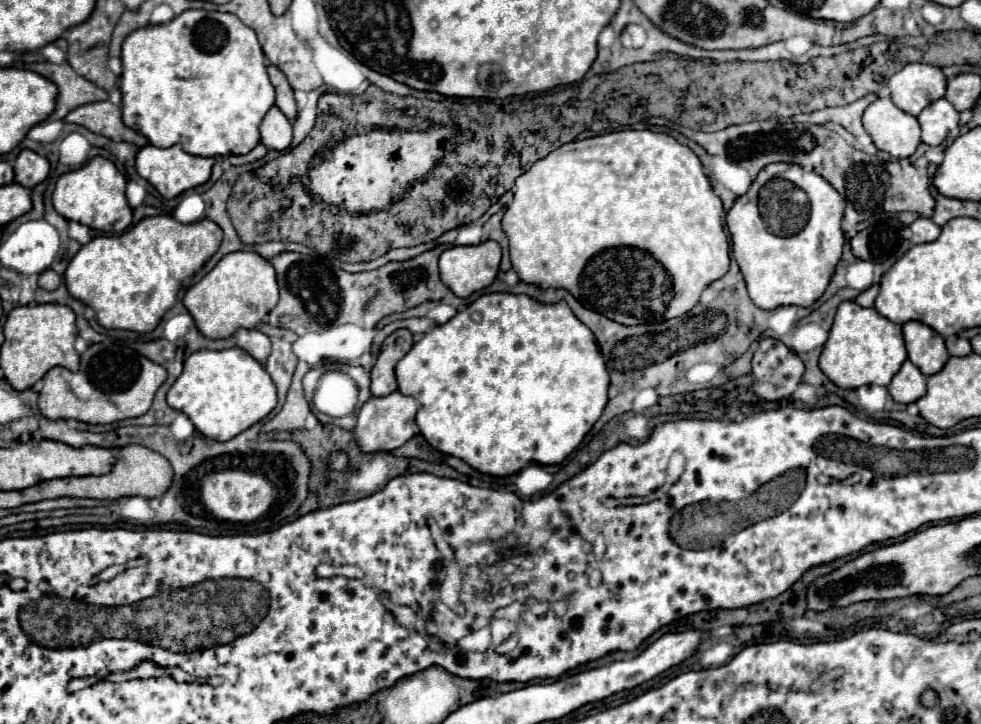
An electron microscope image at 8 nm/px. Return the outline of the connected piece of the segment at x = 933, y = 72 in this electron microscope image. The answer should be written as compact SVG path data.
M906 64L890 82L890 98L906 114L918 116L928 104L946 94L946 76L930 64Z

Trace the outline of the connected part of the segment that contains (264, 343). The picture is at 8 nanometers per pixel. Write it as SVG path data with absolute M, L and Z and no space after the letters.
M240 328L236 334L236 344L240 348L244 348L252 358L256 358L258 362L264 362L268 356L270 356L270 338L266 334L262 334L260 330L246 330L246 328Z

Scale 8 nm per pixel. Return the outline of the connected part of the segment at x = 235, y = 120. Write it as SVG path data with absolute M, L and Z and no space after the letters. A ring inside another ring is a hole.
M186 10L166 24L138 28L122 44L122 68L124 124L140 134L144 130L148 142L158 148L180 144L188 154L196 156L248 154L260 142L258 126L264 114L274 106L274 88L268 80L260 42L254 30L234 14Z

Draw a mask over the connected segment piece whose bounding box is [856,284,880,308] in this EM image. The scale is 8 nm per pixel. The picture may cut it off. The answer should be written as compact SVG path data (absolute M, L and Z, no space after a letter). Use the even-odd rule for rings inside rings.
M872 284L868 290L864 290L858 298L856 298L856 302L860 304L860 306L874 306L874 300L876 300L876 296L878 296L878 292L880 292L880 286L878 284Z

